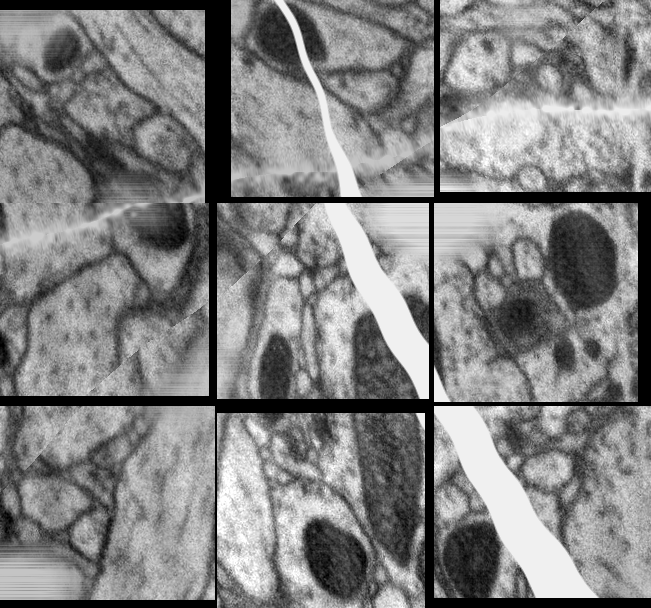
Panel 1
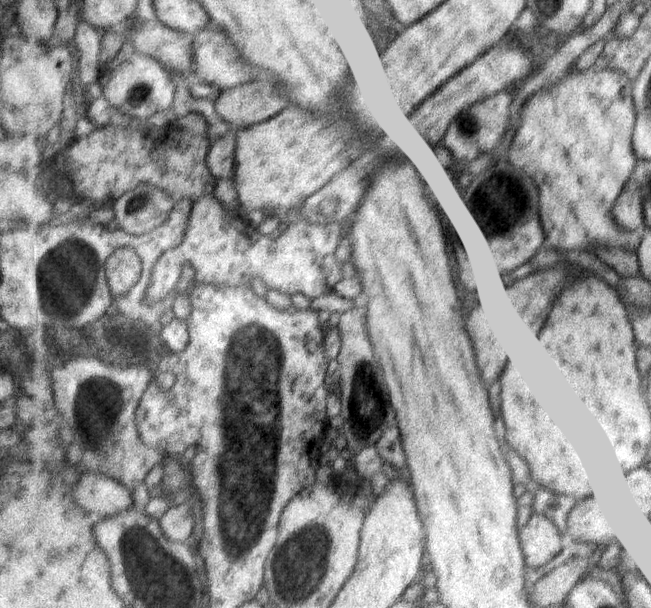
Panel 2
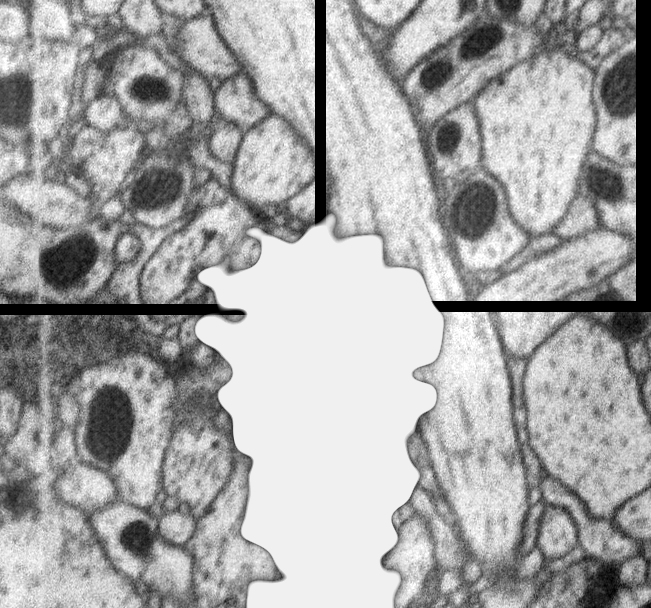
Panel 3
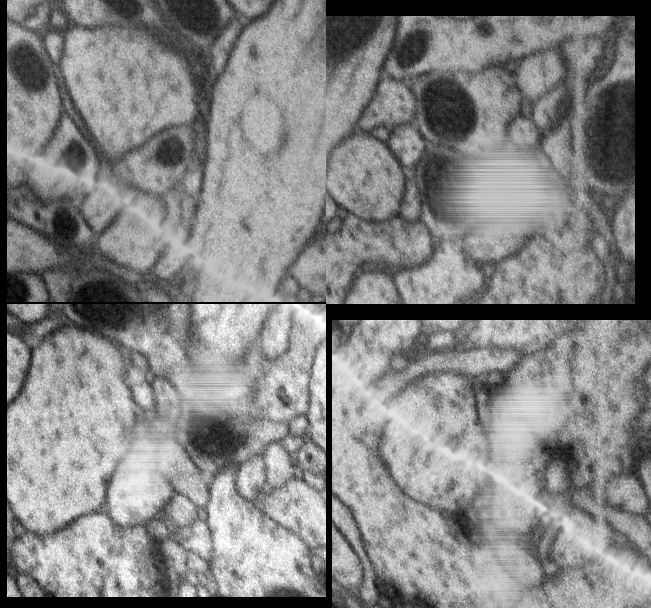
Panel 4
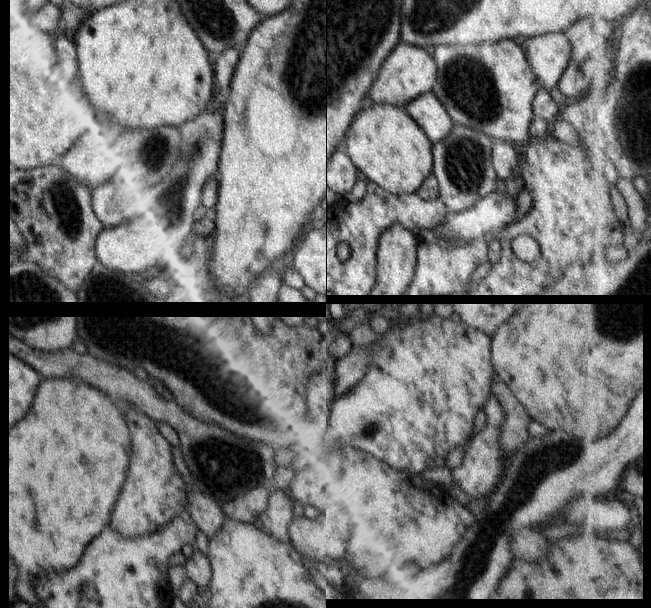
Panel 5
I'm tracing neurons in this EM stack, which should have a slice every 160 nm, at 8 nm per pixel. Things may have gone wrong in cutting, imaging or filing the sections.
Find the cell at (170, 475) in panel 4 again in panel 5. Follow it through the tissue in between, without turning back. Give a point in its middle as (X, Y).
(208, 515)

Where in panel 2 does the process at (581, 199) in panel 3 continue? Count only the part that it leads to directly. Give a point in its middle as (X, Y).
(628, 211)

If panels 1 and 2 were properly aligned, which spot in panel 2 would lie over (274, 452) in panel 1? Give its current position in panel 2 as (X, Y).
(362, 458)

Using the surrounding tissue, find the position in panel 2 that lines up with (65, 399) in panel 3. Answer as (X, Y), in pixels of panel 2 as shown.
(60, 394)

